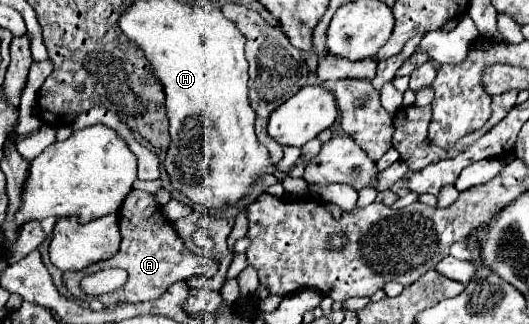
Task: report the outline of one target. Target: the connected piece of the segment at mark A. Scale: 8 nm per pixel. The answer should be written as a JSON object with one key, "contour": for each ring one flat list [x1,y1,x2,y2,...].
{"contour":[[131,191,131,195,127,195,127,199,123,201,119,209,119,227,121,227,121,247,117,255,113,255,107,261,99,261,97,265,95,263,89,265,89,271,99,271,99,269,115,267,115,265,123,267,129,273,127,285,113,293,93,297,81,293,79,289,81,271,63,273,63,283,67,291,81,303,89,303,92,298,96,298,106,307,110,307,119,302,151,301,151,299,159,299,165,293,165,289,169,289,177,281,187,281,189,277,195,277,195,275,213,277,219,269,219,259,199,257,197,253,185,247,183,239,173,229,173,223,163,215,161,205,155,201,155,195,149,191]]}

